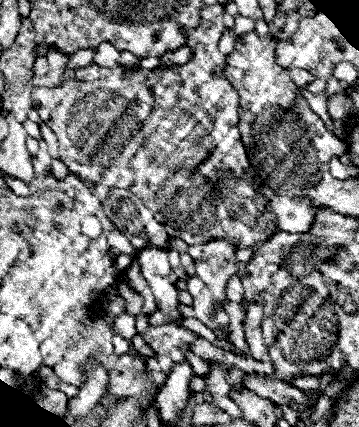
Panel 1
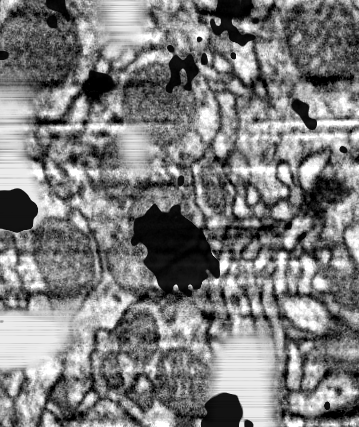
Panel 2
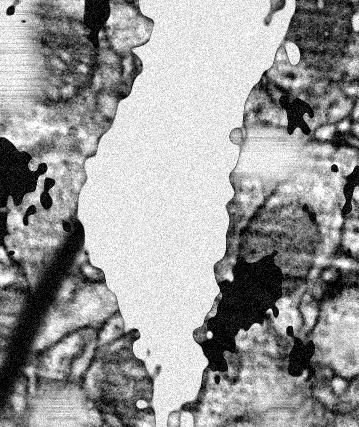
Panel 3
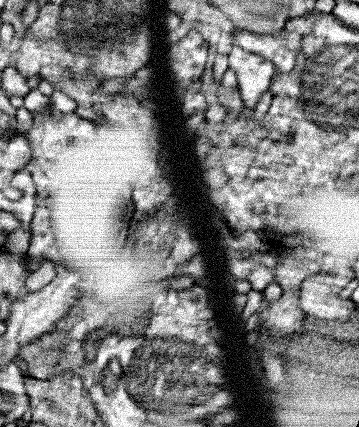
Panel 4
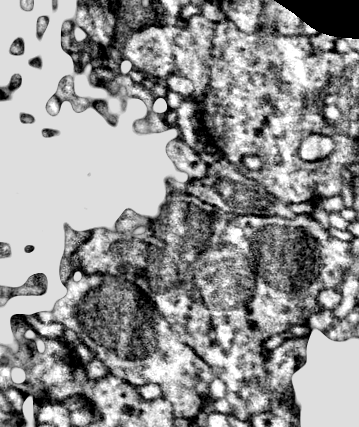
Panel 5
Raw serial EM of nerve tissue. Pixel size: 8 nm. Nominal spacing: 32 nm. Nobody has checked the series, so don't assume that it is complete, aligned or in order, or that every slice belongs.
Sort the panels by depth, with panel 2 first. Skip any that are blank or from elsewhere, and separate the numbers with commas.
2, 4, 1, 3, 5

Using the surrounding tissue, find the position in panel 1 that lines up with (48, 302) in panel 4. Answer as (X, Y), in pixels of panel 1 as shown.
(354, 195)

